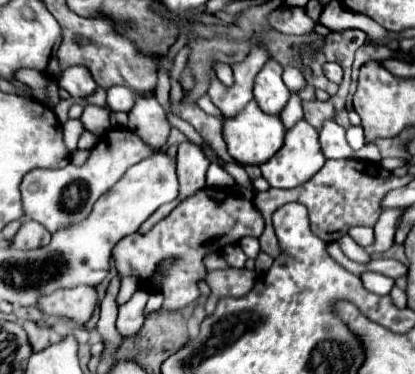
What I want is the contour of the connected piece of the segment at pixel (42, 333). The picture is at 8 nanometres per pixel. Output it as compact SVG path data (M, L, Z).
M26 320L26 322L22 324L22 328L26 330L28 340L30 340L34 352L38 352L38 350L42 350L42 348L48 348L48 344L54 344L56 340L60 340L60 336L58 336L52 328L48 328L48 326L38 326L38 324L32 322L32 320Z

